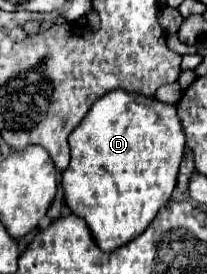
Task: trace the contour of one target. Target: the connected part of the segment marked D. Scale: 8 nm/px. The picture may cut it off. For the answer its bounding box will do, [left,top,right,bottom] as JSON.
[62,91,184,253]

